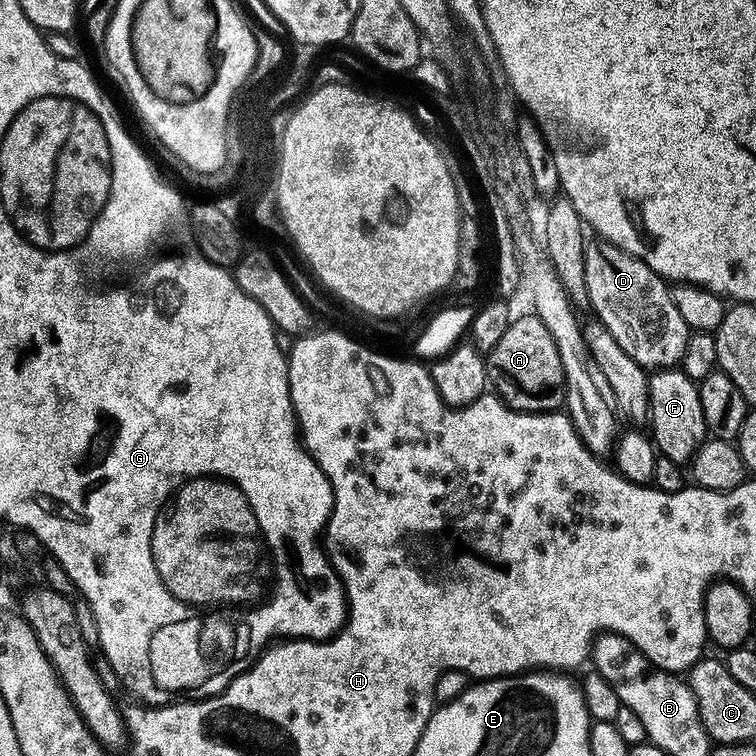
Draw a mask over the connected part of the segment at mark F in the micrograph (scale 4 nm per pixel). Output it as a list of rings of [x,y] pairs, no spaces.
[[[677,367],[657,369],[648,379],[648,407],[650,434],[657,451],[671,460],[689,461],[708,436],[697,383]]]

